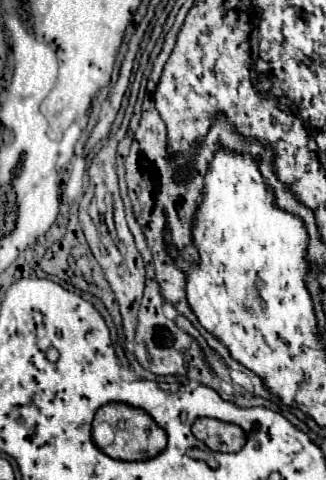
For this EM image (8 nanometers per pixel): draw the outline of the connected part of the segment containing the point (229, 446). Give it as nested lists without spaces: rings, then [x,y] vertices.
[[[198,419],[194,423],[194,435],[216,452],[238,452],[246,443],[246,435],[240,427],[218,419]]]

